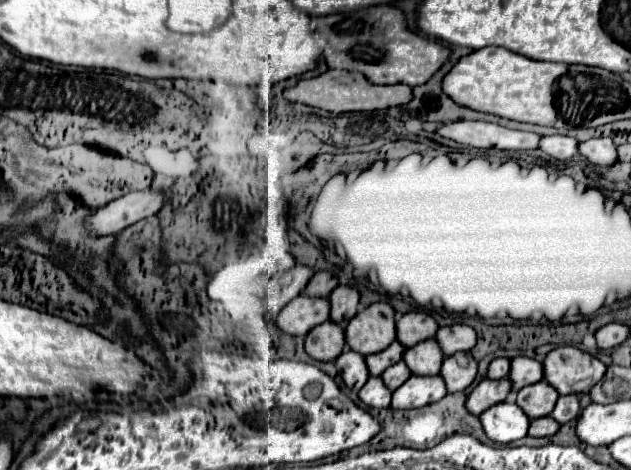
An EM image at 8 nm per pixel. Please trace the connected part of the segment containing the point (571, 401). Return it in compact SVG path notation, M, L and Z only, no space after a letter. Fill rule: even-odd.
M560 396L554 410L550 412L550 416L558 424L566 424L566 422L574 420L578 414L580 414L580 402L576 396Z

